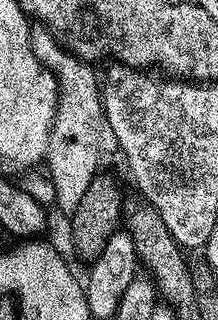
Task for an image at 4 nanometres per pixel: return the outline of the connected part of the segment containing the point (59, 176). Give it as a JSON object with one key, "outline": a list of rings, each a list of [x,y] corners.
{"outline":[[[40,22],[30,23],[29,33],[31,34],[31,50],[35,50],[35,56],[41,64],[54,72],[58,78],[59,97],[58,107],[53,119],[53,130],[50,136],[49,151],[47,155],[47,175],[55,186],[56,211],[72,214],[79,209],[79,202],[91,185],[92,179],[99,173],[97,163],[101,160],[101,128],[103,132],[103,121],[105,110],[101,107],[101,86],[99,83],[99,72],[96,72],[90,61],[81,59],[74,52],[69,51],[64,43],[55,35],[50,28],[46,28]]]}

